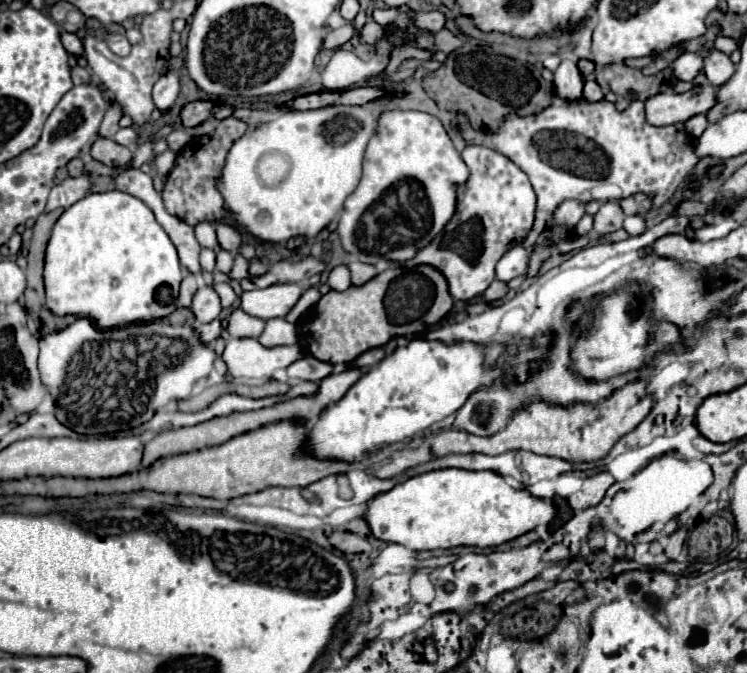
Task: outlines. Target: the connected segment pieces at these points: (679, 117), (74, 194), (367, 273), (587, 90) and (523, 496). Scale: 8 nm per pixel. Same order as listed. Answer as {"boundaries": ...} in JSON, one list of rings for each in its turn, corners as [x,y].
{"boundaries":[[[[695,86],[685,94],[657,94],[645,102],[645,116],[653,126],[683,124],[691,116],[705,114],[715,104],[713,86]]],[[[67,178],[61,184],[61,208],[69,206],[73,202],[77,202],[81,196],[87,194],[89,188],[89,180],[87,178]]],[[[351,262],[349,270],[351,270],[353,286],[361,286],[361,284],[369,282],[373,276],[377,276],[377,268],[371,264],[363,264],[363,262]]],[[[587,80],[585,82],[585,88],[583,88],[583,98],[589,100],[589,102],[597,102],[603,98],[603,92],[599,88],[599,84],[595,80]]],[[[445,468],[427,472],[415,478],[409,478],[403,484],[397,484],[391,492],[381,494],[369,502],[367,522],[375,538],[383,542],[395,542],[411,550],[437,550],[437,548],[455,548],[455,546],[473,546],[473,548],[495,548],[505,542],[511,542],[537,526],[549,526],[557,518],[557,508],[543,498],[529,494],[525,488],[513,488],[497,472],[469,472],[459,468]]]]}

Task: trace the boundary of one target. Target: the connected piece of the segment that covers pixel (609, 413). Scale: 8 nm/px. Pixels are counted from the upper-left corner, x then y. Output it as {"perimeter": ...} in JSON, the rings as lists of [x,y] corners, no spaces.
{"perimeter":[[[639,380],[639,382],[627,384],[625,388],[615,390],[611,398],[607,398],[595,406],[575,404],[571,408],[559,408],[559,406],[551,406],[551,404],[533,400],[523,410],[515,412],[513,420],[497,436],[479,438],[479,436],[471,436],[467,432],[447,430],[447,432],[427,438],[415,450],[403,450],[403,452],[395,454],[393,460],[377,472],[377,476],[379,478],[393,478],[393,476],[405,472],[407,468],[429,462],[437,456],[465,454],[465,452],[481,452],[481,454],[497,456],[501,452],[509,452],[509,450],[527,450],[527,452],[541,454],[541,456],[555,456],[555,458],[561,458],[567,462],[595,462],[595,460],[605,458],[609,454],[609,450],[613,448],[613,444],[621,436],[625,436],[625,432],[631,432],[649,414],[653,400],[651,400],[651,396],[643,396],[643,394],[645,394],[645,382]]]}

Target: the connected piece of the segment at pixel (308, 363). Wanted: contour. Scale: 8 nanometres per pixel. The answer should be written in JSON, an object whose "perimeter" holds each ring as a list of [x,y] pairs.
{"perimeter":[[[305,356],[297,362],[293,362],[287,368],[289,378],[301,378],[301,380],[311,380],[311,382],[321,382],[323,378],[327,378],[329,374],[333,374],[335,366],[333,364],[325,364],[313,356]]]}

